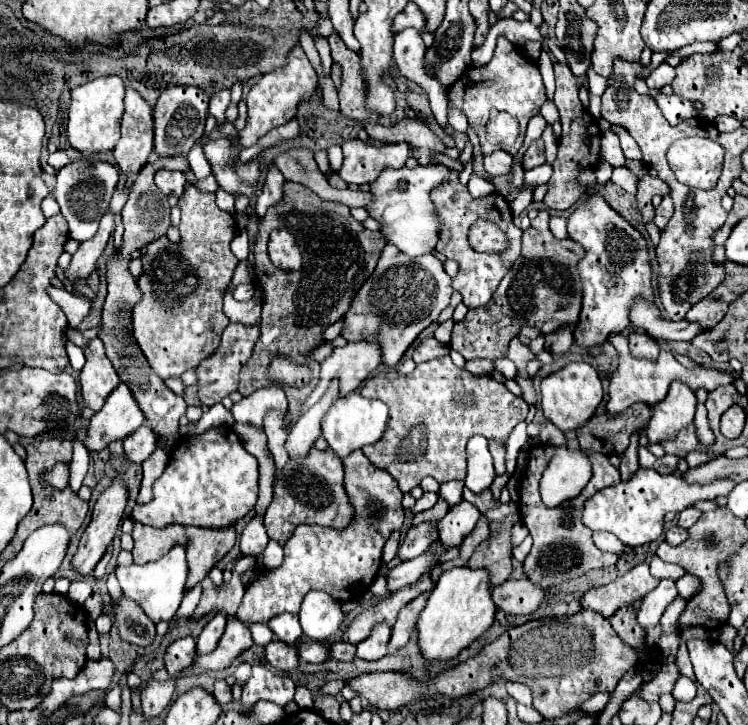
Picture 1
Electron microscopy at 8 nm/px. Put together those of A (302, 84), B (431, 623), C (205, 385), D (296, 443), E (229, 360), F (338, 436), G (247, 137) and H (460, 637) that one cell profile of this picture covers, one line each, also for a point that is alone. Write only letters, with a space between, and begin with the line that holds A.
A G
B H
C E
D
F

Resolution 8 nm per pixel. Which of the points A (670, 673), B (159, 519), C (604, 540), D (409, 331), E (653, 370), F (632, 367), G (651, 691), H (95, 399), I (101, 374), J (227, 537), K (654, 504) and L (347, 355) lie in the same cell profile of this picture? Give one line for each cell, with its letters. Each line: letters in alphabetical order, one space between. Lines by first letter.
A G
B
C
D
E F
H I
J
K
L

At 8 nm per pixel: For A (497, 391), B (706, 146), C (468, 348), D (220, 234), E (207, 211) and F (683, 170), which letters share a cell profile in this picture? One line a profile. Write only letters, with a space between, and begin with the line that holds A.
A
B F
C
D E

